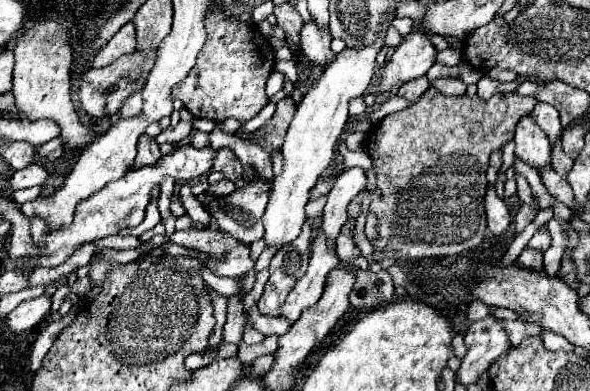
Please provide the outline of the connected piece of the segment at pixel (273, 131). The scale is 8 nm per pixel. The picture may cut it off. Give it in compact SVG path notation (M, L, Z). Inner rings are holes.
M291 97L281 99L277 103L277 111L271 117L271 121L267 121L265 127L257 131L257 135L261 139L255 141L255 143L259 143L267 153L275 153L281 147L283 139L285 139L285 133L287 133L289 123L291 123L291 119L295 115L295 109L297 109L297 105L293 103Z

